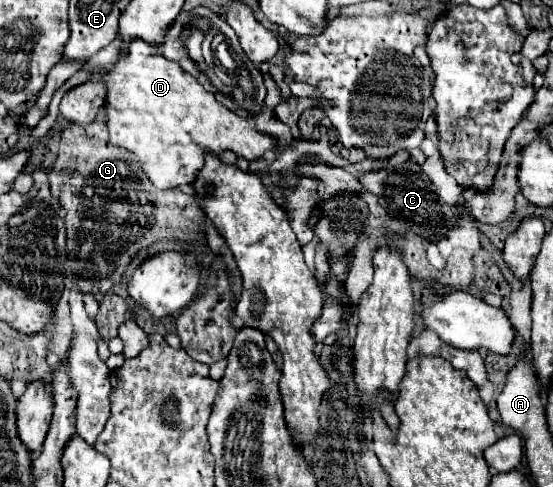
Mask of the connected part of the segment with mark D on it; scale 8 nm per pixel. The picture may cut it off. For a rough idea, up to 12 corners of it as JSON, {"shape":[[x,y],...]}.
{"shape":[[155,45],[109,71],[111,143],[157,189],[191,183],[205,151],[275,151]]}

